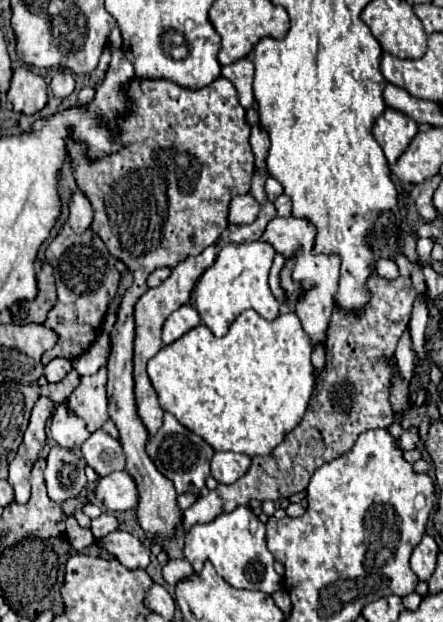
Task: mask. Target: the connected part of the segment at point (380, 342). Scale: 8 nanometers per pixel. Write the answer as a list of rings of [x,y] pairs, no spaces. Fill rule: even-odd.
[[[376,274],[368,278],[366,288],[370,290],[370,302],[362,308],[362,314],[342,310],[342,306],[336,306],[332,312],[326,336],[326,366],[316,378],[316,388],[302,422],[274,448],[272,454],[254,456],[250,470],[238,482],[230,486],[218,484],[208,496],[198,498],[184,510],[184,530],[194,524],[212,522],[218,514],[248,504],[252,498],[274,502],[278,498],[290,498],[294,492],[304,492],[312,474],[322,464],[346,454],[362,432],[388,428],[394,422],[390,404],[394,376],[392,360],[396,344],[408,328],[416,290],[406,276],[386,280]]]

